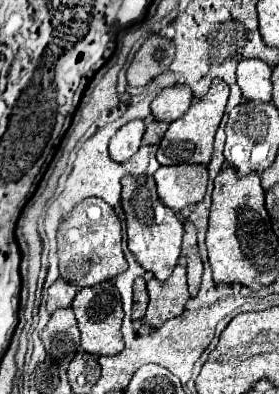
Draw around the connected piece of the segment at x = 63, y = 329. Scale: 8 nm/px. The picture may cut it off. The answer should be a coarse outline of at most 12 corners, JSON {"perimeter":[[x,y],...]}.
{"perimeter":[[71,307],[57,309],[41,331],[45,361],[69,365],[79,349]]}

